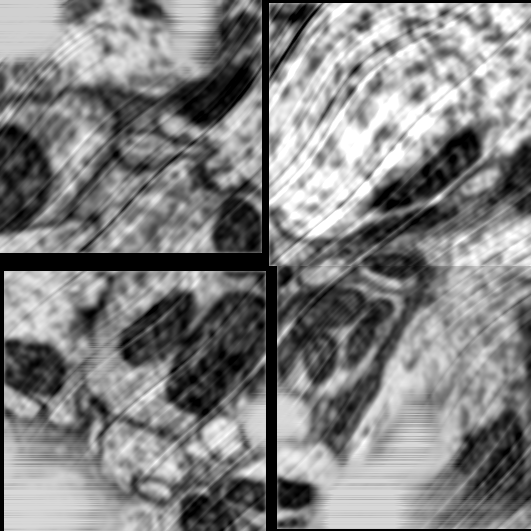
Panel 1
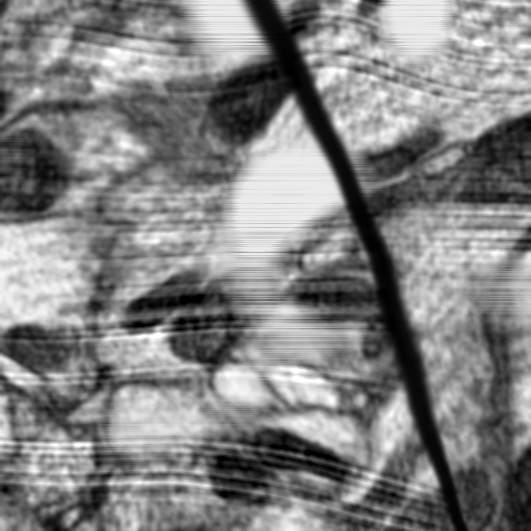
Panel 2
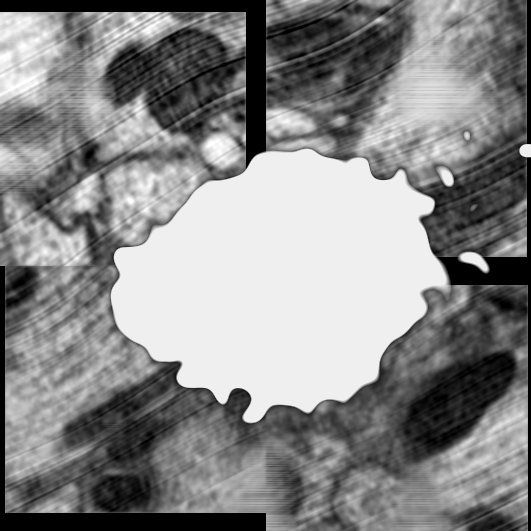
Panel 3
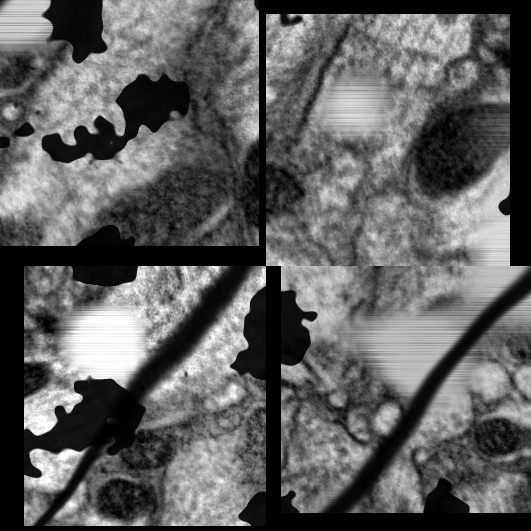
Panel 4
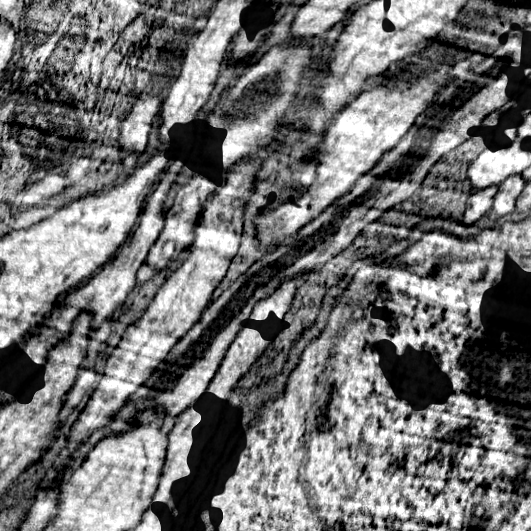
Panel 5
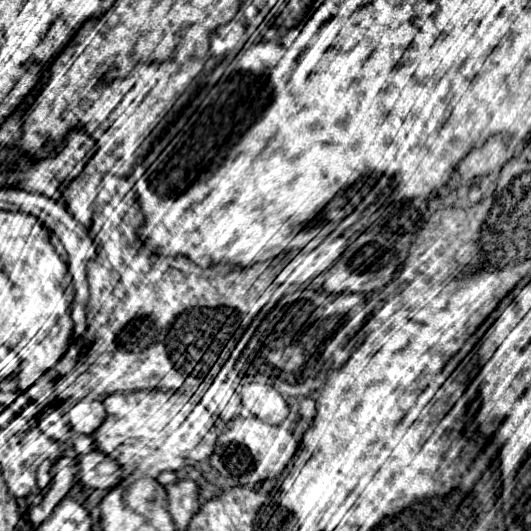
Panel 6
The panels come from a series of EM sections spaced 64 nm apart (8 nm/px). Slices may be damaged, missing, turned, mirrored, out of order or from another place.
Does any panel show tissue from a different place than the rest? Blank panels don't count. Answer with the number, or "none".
5

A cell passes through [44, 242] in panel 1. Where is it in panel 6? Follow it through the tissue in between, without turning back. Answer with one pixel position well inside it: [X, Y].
[18, 289]

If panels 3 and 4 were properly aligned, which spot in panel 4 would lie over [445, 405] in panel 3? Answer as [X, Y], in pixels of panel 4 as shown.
[455, 142]

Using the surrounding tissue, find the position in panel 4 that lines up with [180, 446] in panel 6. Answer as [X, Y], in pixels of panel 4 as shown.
[432, 426]

